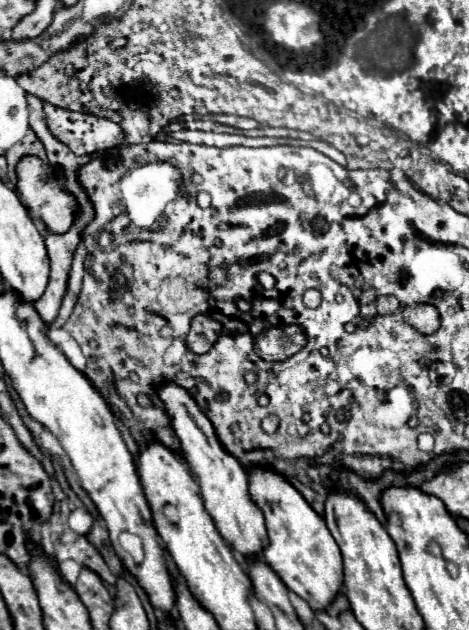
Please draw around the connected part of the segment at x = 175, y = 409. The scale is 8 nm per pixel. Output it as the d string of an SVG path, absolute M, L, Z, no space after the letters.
M174 382L154 384L158 398L164 404L166 416L170 418L170 426L178 438L182 458L198 482L200 496L208 514L212 516L220 536L242 556L256 556L268 544L264 516L258 506L252 502L248 494L248 472L246 468L220 444L212 422L204 416L198 402L190 396L190 392Z

